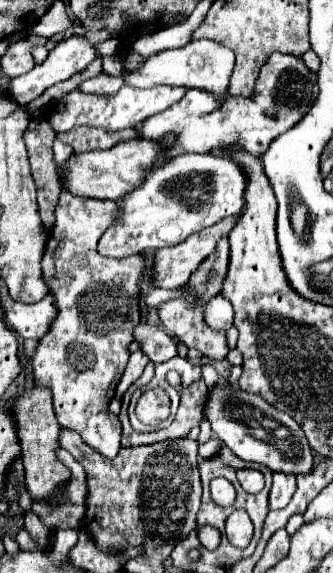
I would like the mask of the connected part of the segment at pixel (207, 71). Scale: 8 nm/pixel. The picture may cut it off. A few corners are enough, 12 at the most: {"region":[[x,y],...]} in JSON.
{"region":[[214,40],[146,58],[124,74],[118,56],[104,72],[134,88],[198,88],[224,100],[234,52]]}

